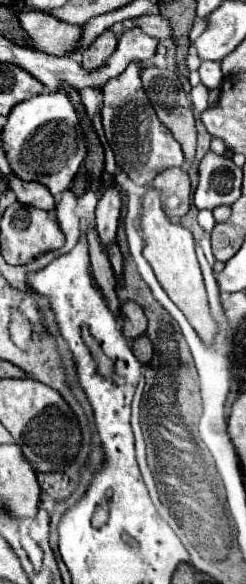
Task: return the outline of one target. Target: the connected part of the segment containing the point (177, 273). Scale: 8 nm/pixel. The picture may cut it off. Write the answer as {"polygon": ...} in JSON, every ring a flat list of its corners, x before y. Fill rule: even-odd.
{"polygon":[[146,186,146,194,142,198,142,230,146,236,146,246,144,246,144,258,150,262,158,282,170,296,170,300,186,314,188,322,200,336,204,344,212,344,214,336,218,332,218,324,210,316,210,306,206,298,206,288,200,272,200,264,194,252,194,238,192,232,180,224,172,224,168,216,162,210,160,204,160,194,152,186]]}

